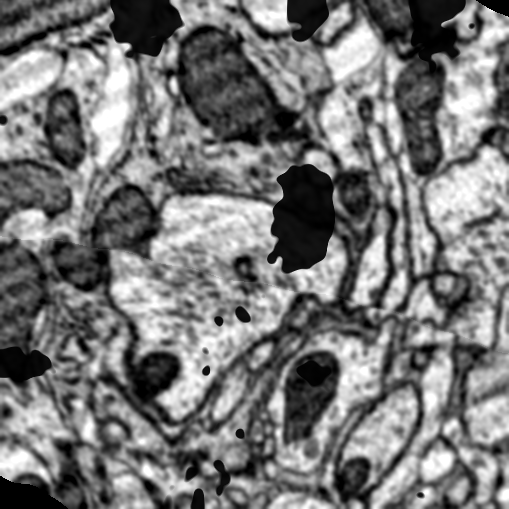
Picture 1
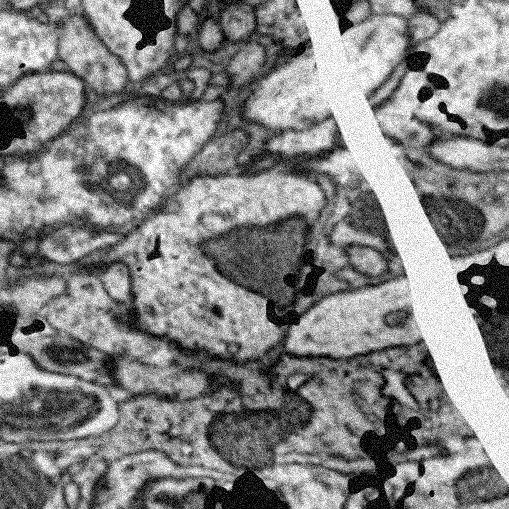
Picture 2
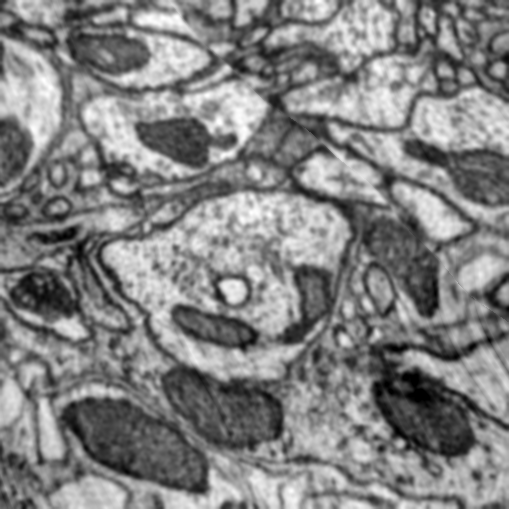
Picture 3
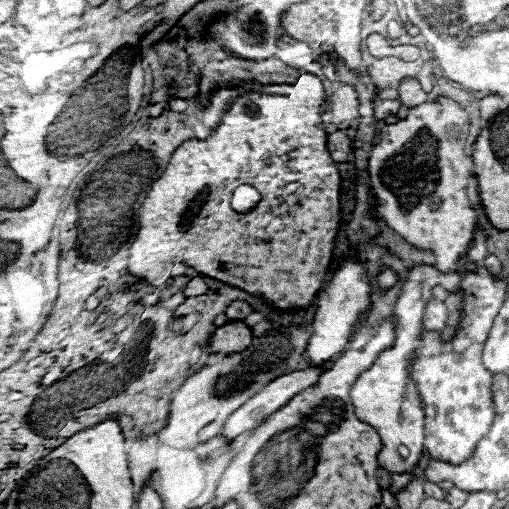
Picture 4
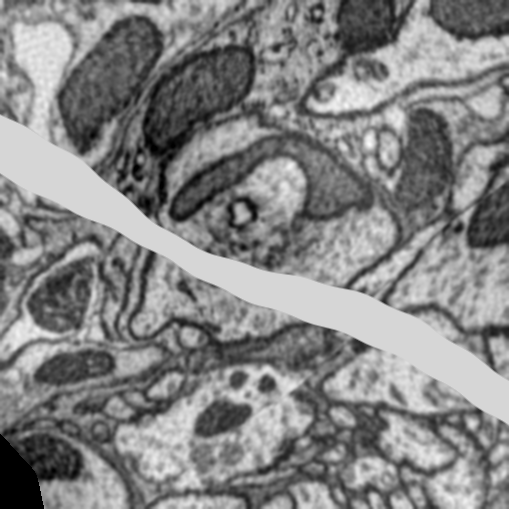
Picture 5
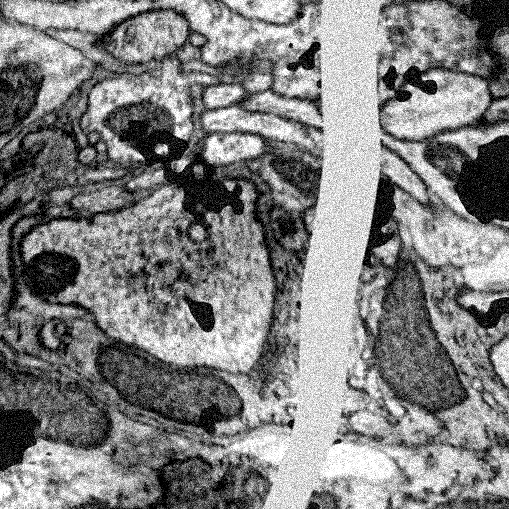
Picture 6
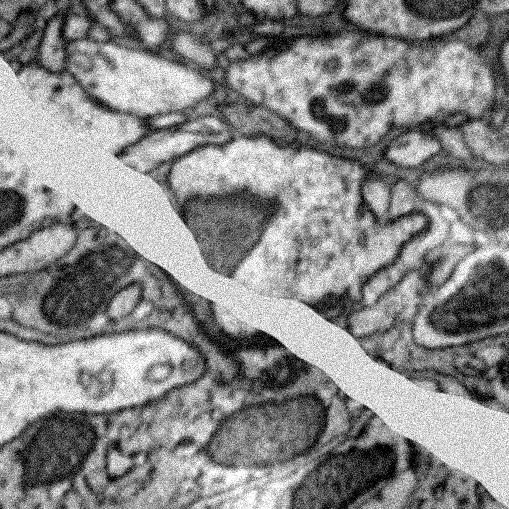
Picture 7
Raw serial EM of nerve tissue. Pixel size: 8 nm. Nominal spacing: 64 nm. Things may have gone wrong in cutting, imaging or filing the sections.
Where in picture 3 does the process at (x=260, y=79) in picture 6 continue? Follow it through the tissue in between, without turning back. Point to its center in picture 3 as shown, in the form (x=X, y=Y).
(x=310, y=70)

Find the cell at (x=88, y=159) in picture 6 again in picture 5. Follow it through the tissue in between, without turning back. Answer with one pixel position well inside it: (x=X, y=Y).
(x=168, y=383)

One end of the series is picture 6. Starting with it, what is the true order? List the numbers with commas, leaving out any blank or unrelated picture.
6, 1, 4, 3, 5, 7, 2

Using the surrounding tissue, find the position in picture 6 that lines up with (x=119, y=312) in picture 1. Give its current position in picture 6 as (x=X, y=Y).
(x=95, y=321)

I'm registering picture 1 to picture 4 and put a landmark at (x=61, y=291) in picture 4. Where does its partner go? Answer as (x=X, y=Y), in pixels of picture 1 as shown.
(x=123, y=147)

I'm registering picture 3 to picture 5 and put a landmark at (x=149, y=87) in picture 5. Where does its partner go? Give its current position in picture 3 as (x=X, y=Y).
(x=194, y=438)

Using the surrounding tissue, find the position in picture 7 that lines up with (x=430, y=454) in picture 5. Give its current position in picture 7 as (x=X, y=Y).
(x=130, y=10)

